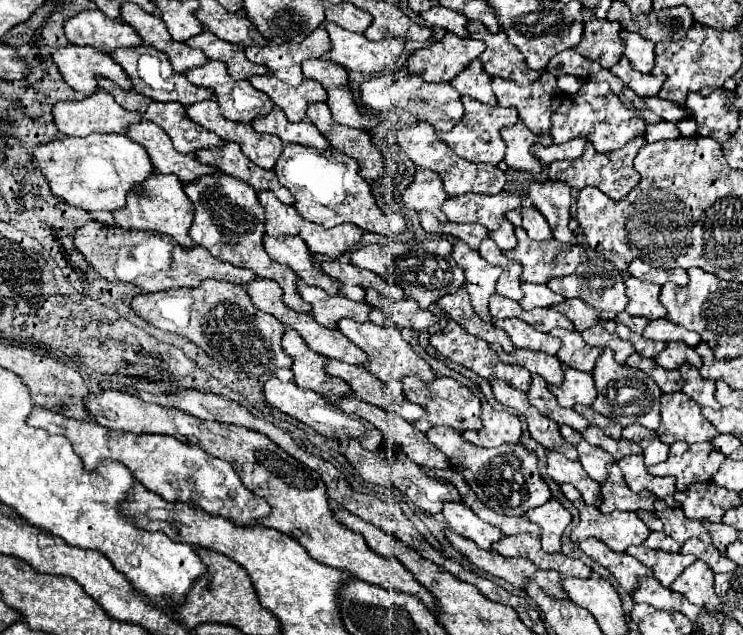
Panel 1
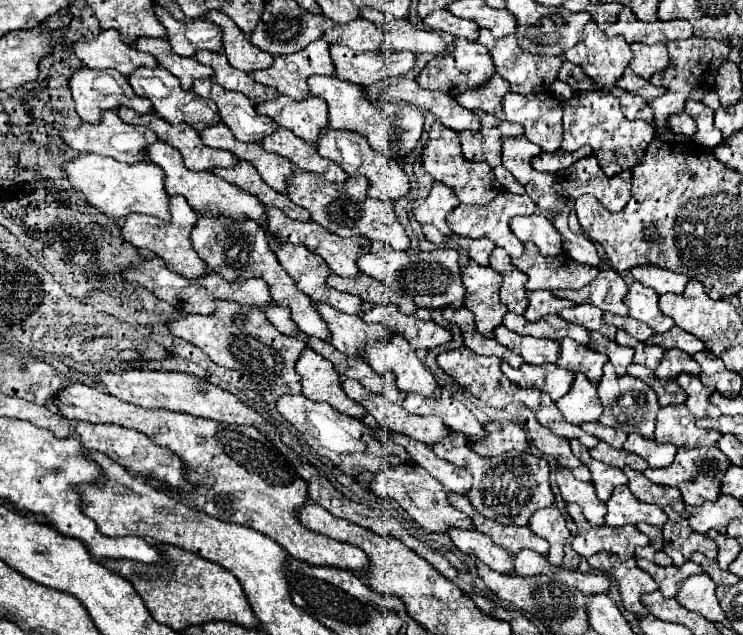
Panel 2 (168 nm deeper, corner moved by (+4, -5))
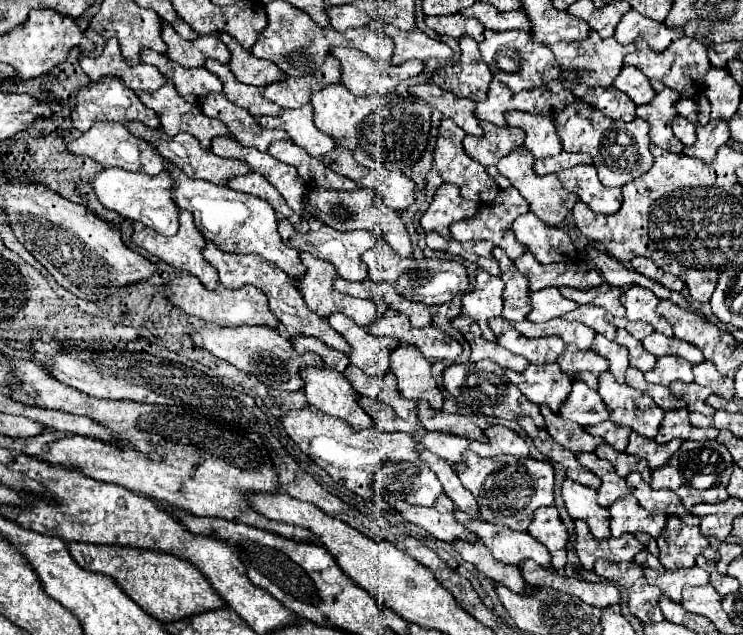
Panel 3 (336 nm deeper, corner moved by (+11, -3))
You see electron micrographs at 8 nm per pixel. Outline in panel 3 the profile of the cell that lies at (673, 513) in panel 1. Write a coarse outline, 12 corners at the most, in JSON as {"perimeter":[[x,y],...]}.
{"perimeter":[[670,516],[658,538],[666,570],[692,568],[712,552],[698,526]]}

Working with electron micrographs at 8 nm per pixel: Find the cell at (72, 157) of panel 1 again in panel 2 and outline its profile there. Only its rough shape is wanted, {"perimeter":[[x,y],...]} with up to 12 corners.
{"perimeter":[[83,152],[71,186],[109,218],[169,218],[163,170]]}

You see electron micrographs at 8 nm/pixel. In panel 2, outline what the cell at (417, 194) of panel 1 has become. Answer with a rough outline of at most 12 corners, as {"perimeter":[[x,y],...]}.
{"perimeter":[[433,182],[429,196],[415,208],[421,224],[451,234],[445,216],[459,204],[451,188]]}

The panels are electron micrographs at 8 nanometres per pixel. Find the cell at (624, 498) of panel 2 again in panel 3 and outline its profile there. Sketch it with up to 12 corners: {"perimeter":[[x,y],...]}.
{"perimeter":[[634,496],[610,508],[614,538],[646,532],[658,538],[666,528],[666,512],[648,512]]}

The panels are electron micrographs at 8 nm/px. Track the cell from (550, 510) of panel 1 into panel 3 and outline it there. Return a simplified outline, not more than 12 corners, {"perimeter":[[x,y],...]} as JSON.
{"perimeter":[[554,506],[538,508],[528,534],[548,548],[554,570],[566,566],[570,536]]}

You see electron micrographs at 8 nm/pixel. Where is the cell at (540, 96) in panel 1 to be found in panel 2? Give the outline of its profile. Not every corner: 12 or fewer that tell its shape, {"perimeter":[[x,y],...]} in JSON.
{"perimeter":[[503,96],[509,122],[545,152],[561,148],[561,102]]}

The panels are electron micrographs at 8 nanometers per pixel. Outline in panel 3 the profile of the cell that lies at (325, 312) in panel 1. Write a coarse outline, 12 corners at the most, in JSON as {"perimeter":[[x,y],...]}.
{"perimeter":[[342,314],[328,324],[352,346],[348,358],[368,376],[390,372],[398,340],[372,336]]}

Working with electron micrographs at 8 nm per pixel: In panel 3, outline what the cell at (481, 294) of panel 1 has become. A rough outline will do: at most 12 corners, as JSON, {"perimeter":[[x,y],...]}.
{"perimeter":[[486,270],[462,296],[462,314],[496,340],[488,320],[500,316],[504,282]]}

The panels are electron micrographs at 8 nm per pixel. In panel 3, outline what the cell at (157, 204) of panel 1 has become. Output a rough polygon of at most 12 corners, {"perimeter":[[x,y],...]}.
{"perimeter":[[190,212],[166,238],[150,228],[132,242],[162,262],[220,290],[216,268],[202,256],[206,240]]}

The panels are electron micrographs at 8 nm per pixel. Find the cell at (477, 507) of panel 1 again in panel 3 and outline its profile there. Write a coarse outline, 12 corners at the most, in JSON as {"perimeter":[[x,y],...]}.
{"perimeter":[[456,520],[490,548],[496,560],[520,566],[534,560],[550,568],[550,552],[528,532]]}

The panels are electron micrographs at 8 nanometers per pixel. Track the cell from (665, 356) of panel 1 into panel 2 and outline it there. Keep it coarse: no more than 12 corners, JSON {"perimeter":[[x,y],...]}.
{"perimeter":[[679,348],[665,350],[655,370],[657,378],[677,378],[687,372],[689,356]]}

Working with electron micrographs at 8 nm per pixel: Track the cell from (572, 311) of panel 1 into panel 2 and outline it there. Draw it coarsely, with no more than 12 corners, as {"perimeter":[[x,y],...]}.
{"perimeter":[[591,304],[561,310],[561,318],[589,332],[611,332],[603,312]]}

